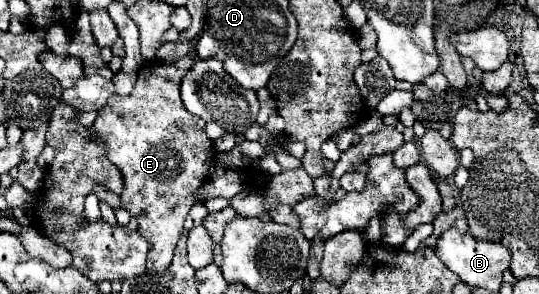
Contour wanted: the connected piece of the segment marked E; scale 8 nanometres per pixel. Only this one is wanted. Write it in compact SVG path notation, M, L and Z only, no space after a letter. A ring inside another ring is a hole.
M190 56L172 62L174 68L154 68L140 74L134 90L126 98L114 94L108 106L98 112L92 124L90 140L106 146L108 160L122 172L122 206L140 222L142 236L152 244L148 272L164 272L184 228L184 218L194 204L194 192L202 186L208 166L213 163L213 141L204 132L204 120L190 114L180 100L180 82L194 64Z

